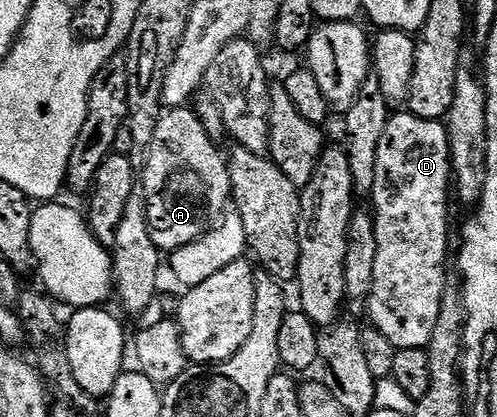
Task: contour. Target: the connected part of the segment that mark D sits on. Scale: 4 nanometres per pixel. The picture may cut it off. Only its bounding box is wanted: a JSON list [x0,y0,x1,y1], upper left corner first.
[366,112,453,350]

